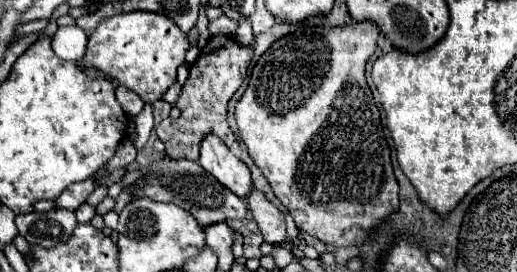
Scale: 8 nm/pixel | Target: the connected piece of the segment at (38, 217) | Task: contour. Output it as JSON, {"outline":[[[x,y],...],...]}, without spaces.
{"outline":[[[62,208],[16,216],[18,232],[28,240],[28,244],[40,244],[44,248],[52,248],[66,242],[72,236],[76,224],[78,222],[74,212]]]}

